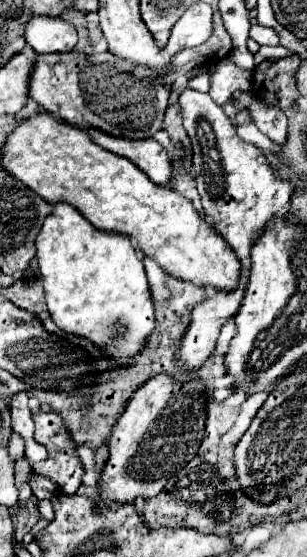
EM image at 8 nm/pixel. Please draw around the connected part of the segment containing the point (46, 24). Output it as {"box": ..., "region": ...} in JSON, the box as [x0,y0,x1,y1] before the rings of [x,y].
{"box":[25,16,77,54],"region":[[[35,16],[25,28],[25,38],[37,54],[71,52],[77,44],[77,30],[63,18]]]}

